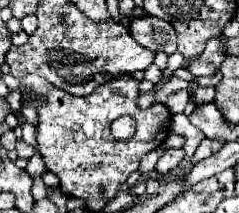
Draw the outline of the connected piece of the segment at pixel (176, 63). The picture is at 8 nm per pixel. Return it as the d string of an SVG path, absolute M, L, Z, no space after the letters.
M176 51L175 53L170 55L168 59L168 68L162 72L163 79L160 82L158 82L155 85L155 87L158 89L161 88L161 86L165 83L167 78L177 69L184 67L184 65L185 65L185 58L181 53Z

